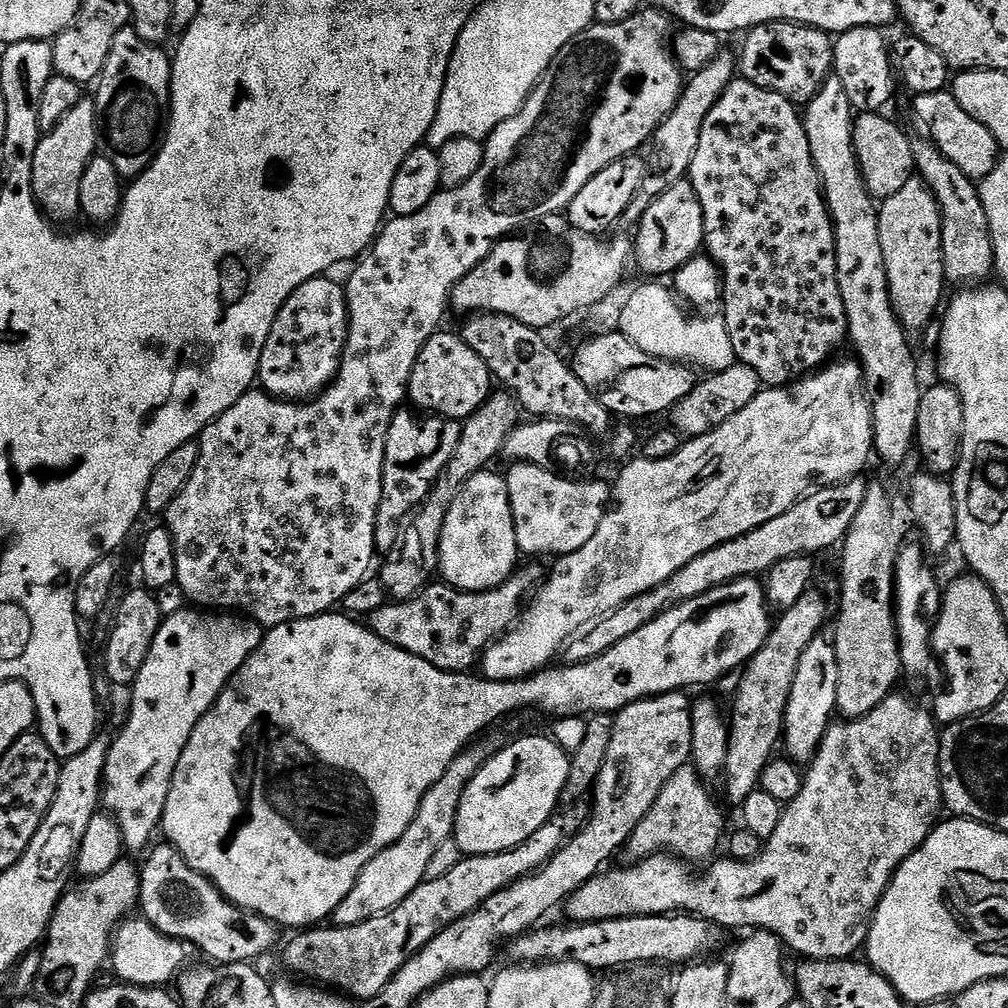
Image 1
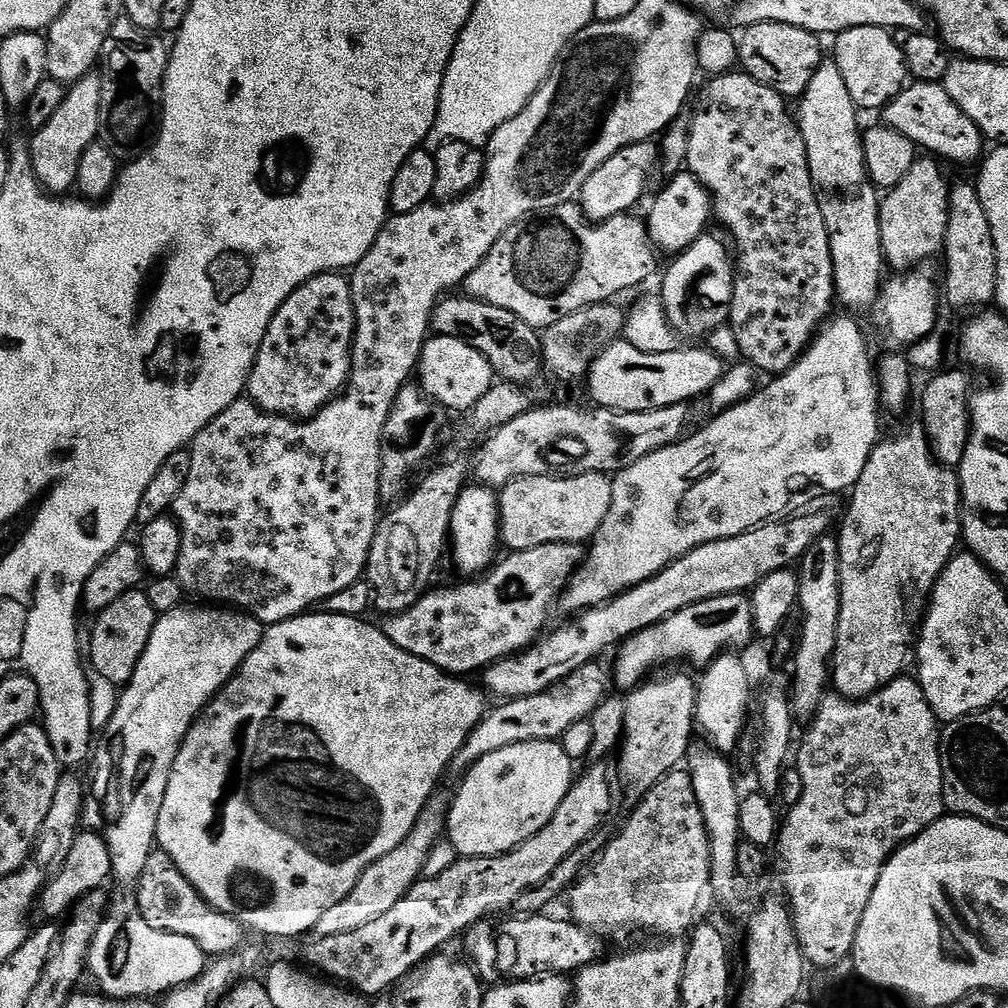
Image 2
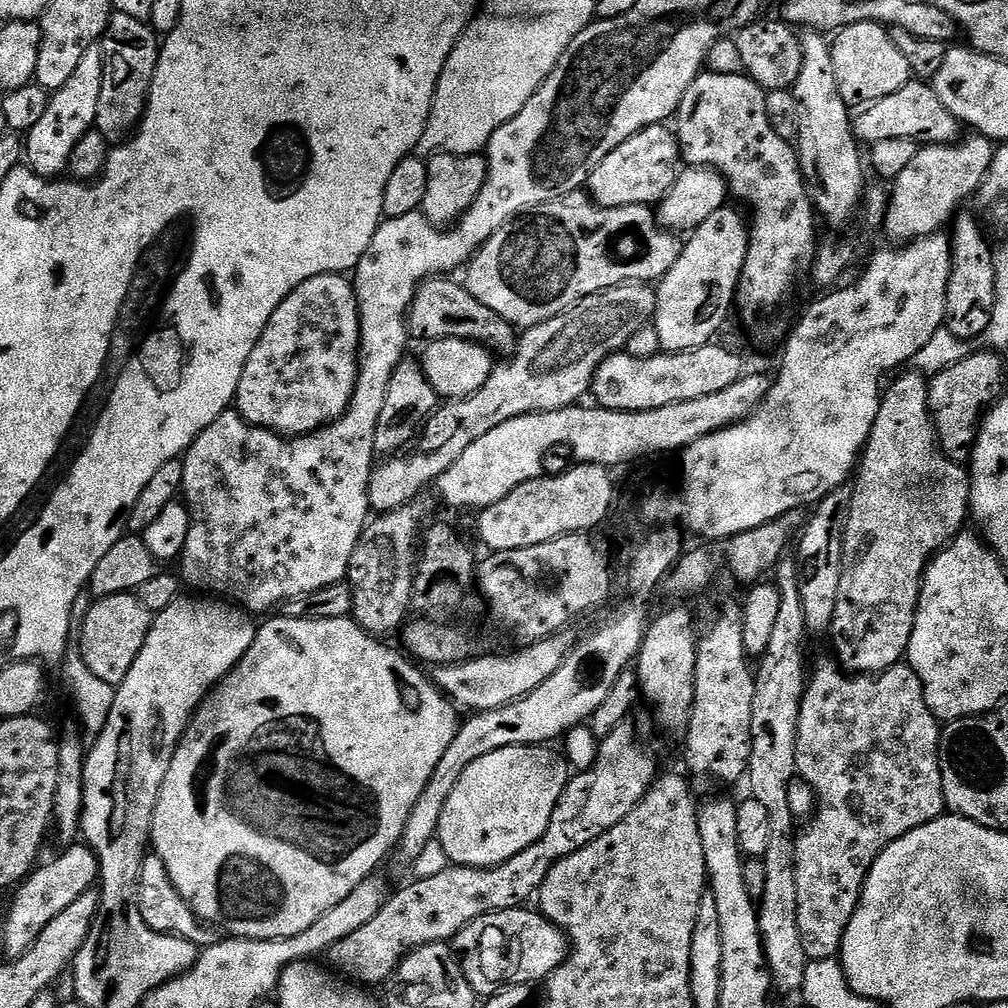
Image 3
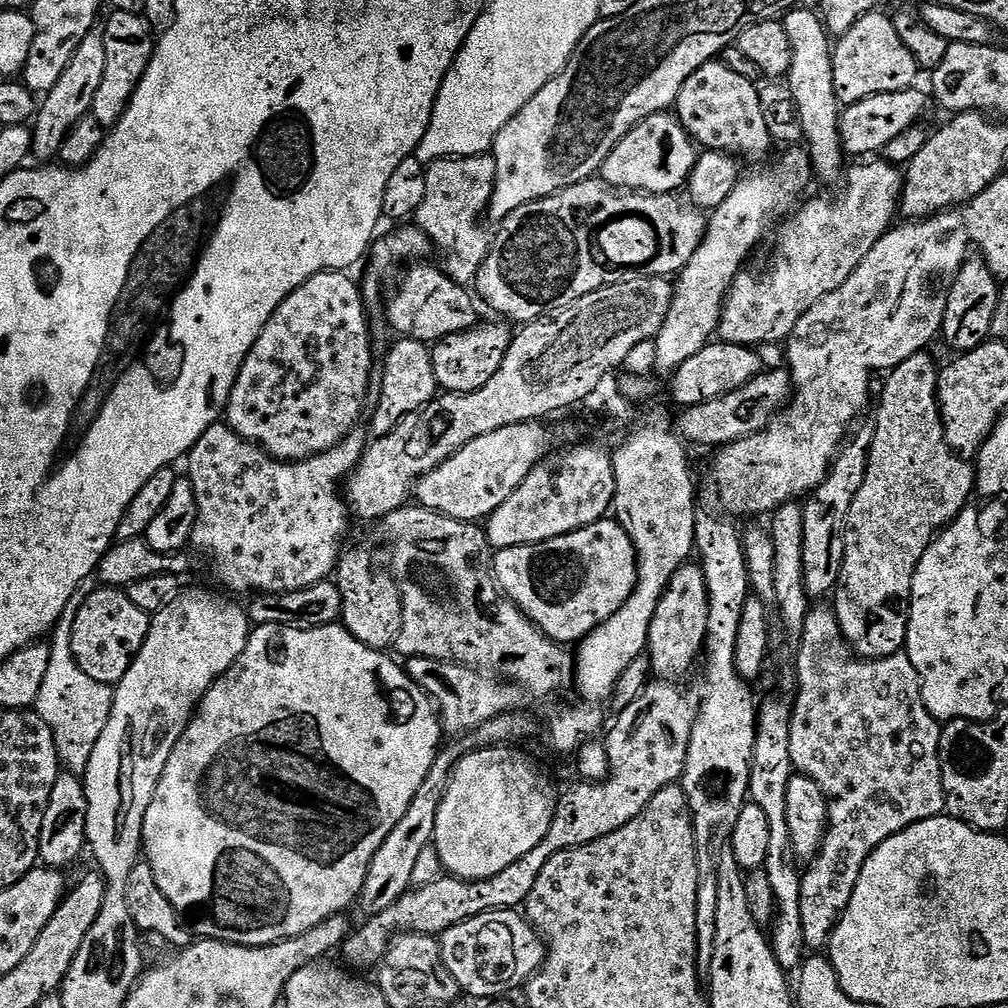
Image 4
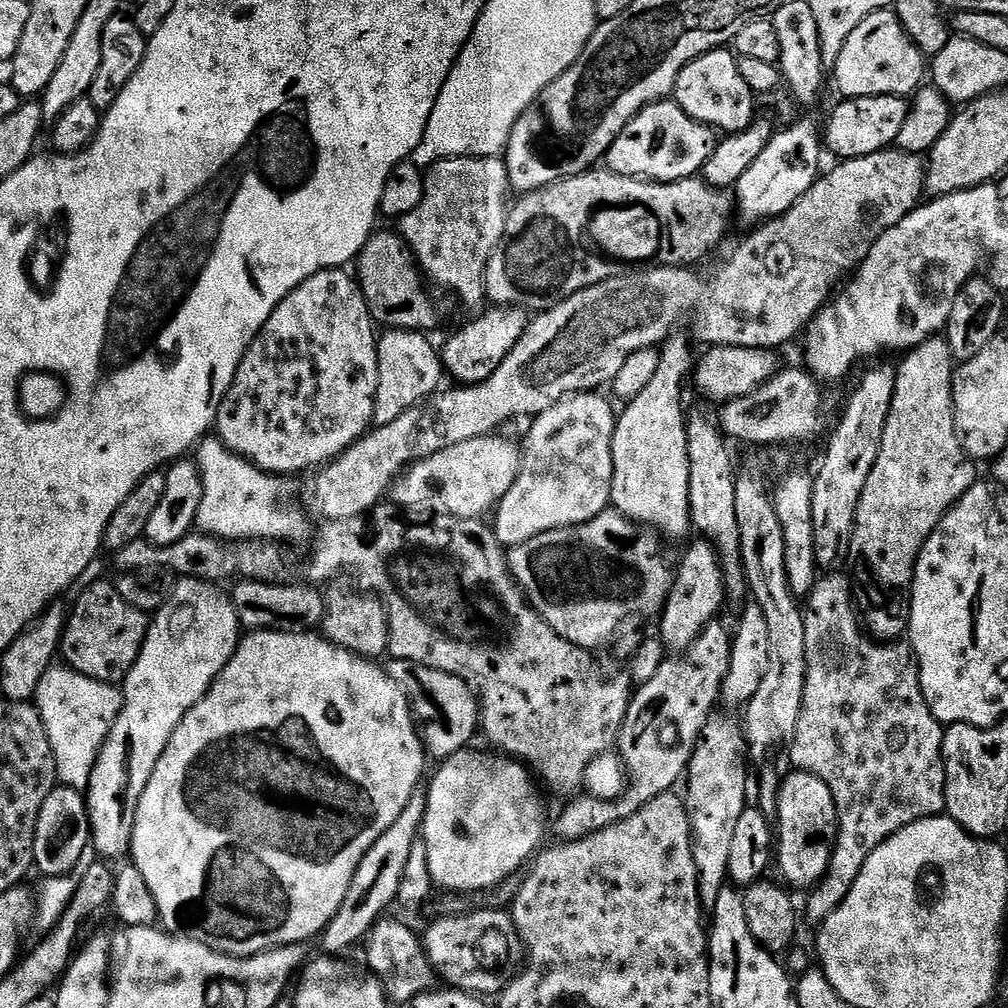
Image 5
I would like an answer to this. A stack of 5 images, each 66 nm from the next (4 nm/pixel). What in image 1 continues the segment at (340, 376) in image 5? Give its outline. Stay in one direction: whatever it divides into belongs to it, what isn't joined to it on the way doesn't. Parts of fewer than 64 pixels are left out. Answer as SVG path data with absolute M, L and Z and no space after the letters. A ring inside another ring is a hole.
M327 275L302 282L278 310L265 353L276 356L277 400L307 402L320 395L340 373L340 359L348 337L348 293L343 283L335 284Z

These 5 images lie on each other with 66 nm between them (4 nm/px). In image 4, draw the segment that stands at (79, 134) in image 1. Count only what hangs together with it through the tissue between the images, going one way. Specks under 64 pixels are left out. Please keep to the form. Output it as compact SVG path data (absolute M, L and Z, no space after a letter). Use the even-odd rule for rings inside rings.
M97 26L86 34L86 38L82 38L82 44L78 46L74 58L70 58L70 66L62 70L62 78L58 78L56 85L49 92L43 93L39 101L38 111L31 125L31 155L40 159L37 161L48 162L51 161L48 160L51 156L52 159L59 157L62 142L66 134L70 134L74 122L91 113L94 94L98 94L102 74L106 74L106 42L103 27Z

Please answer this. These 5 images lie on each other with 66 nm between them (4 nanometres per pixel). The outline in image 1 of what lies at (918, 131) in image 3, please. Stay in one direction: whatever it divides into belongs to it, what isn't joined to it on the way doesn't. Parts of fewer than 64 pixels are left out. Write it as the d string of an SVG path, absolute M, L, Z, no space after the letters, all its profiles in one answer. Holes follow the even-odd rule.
M951 91L922 94L911 102L917 118L928 123L927 135L936 143L938 150L942 150L942 154L950 158L950 162L954 162L962 174L966 174L966 178L979 182L986 178L986 174L990 174L990 170L994 170L1002 155L994 134L990 134L982 122L970 118L970 114L962 110Z

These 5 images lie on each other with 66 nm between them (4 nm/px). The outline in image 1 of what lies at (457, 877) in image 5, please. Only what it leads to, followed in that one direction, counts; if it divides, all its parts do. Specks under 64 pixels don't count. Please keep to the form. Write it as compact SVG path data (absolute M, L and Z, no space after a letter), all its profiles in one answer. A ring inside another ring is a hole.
M524 736L503 748L488 757L462 794L454 838L464 856L509 852L551 820L560 804L569 753L548 736Z

